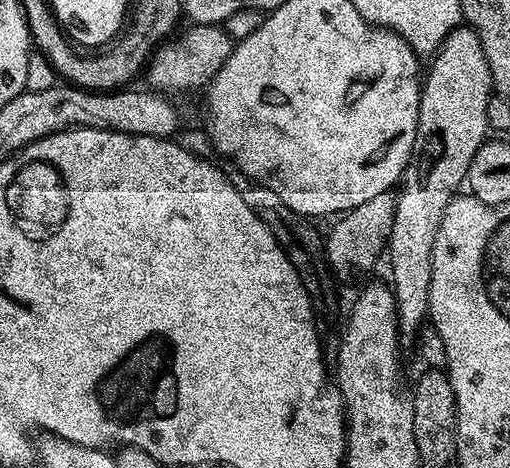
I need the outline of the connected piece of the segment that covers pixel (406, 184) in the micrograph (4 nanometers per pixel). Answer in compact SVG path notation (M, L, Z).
M467 25L455 27L444 38L442 45L431 56L432 68L427 68L420 89L418 105L418 129L412 150L412 160L404 171L404 178L398 184L401 195L395 196L396 212L392 222L392 232L386 244L387 258L392 258L392 279L390 286L396 299L396 329L400 334L401 344L408 345L412 338L417 338L416 330L420 322L429 318L428 302L430 301L430 273L434 257L434 241L438 237L438 229L442 225L442 217L446 217L446 209L457 198L459 187L465 186L470 161L474 161L474 153L489 138L490 128L486 117L486 105L490 105L490 97L494 93L490 65L486 61L486 53L482 49L482 41L478 41L478 33Z

